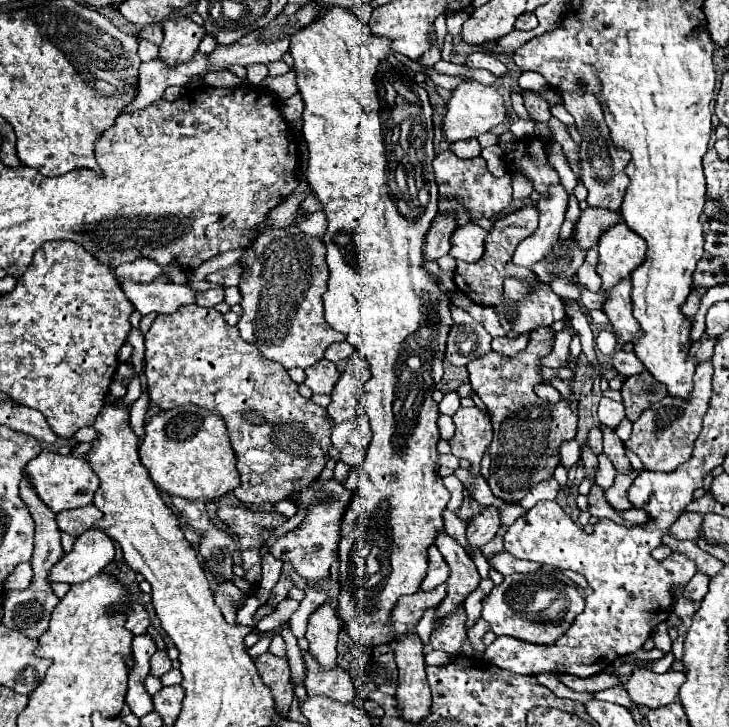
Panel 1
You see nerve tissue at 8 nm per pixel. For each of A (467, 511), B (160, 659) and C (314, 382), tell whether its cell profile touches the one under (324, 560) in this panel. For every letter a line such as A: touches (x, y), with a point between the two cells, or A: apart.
A: apart
B: apart
C: apart

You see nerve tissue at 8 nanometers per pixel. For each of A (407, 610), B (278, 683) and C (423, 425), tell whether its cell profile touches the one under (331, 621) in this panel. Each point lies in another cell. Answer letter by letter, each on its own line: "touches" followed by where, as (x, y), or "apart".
A: apart
B: apart
C: touches (338, 618)

